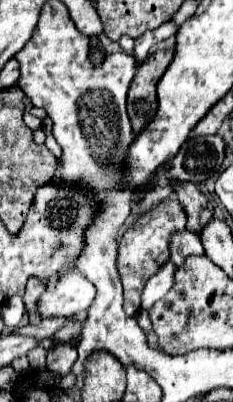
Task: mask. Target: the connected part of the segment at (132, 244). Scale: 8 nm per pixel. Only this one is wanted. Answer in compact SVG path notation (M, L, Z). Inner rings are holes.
M167 198L141 218L123 234L119 244L119 256L117 256L117 270L123 282L125 290L125 314L135 316L141 306L141 292L145 288L145 282L163 266L169 258L169 240L175 232L185 230L185 208L177 198Z

